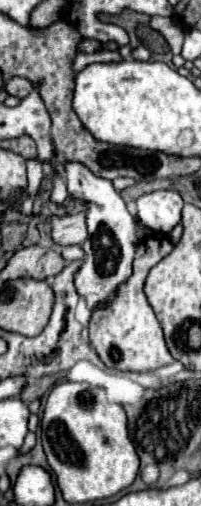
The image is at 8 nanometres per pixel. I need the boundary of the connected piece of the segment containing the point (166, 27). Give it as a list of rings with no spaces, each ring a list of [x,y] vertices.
[[[152,16],[149,26],[160,32],[170,45],[173,55],[181,54],[182,42],[184,42],[184,30],[172,17]]]

